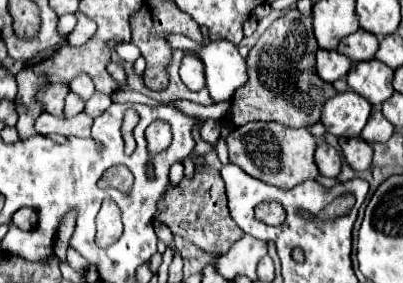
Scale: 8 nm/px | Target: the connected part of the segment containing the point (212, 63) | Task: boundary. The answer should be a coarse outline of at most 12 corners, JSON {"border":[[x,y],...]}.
{"border":[[168,35],[172,50],[191,50],[203,60],[215,104],[247,84],[247,64],[235,44],[199,46]]}

